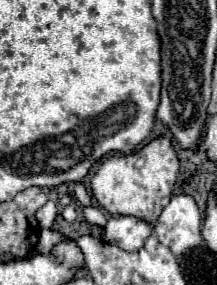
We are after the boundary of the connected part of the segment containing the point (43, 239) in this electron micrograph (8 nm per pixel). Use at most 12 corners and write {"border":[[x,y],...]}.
{"border":[[40,230],[36,252],[48,254],[58,238],[56,236],[54,230]]}

